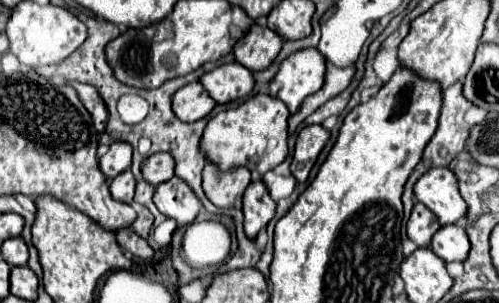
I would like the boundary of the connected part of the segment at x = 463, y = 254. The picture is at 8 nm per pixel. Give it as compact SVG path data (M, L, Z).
M448 225L448 227L440 227L440 231L432 239L430 249L446 263L466 261L470 253L470 241L462 227Z

